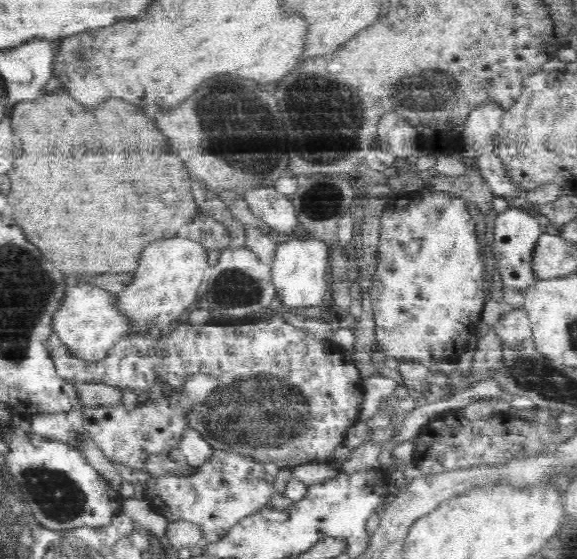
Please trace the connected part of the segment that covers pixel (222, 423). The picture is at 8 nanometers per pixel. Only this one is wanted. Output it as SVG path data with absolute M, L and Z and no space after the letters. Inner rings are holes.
M279 317L245 319L238 325L228 322L219 324L191 324L185 320L163 334L161 339L152 339L148 334L128 334L108 353L103 360L86 361L69 355L59 337L49 332L43 338L45 351L53 361L55 372L66 383L104 382L119 387L129 387L137 394L148 390L155 382L155 371L160 373L165 387L177 388L185 376L207 373L220 380L217 392L206 406L193 409L190 425L217 450L231 450L249 456L257 462L273 462L277 466L297 466L305 463L328 462L337 446L347 438L349 427L360 422L362 402L361 375L351 356L340 350L332 339L316 338L307 330L296 328Z

